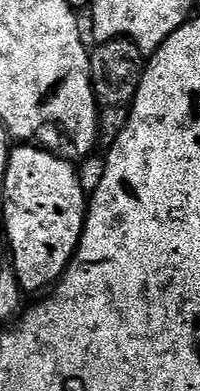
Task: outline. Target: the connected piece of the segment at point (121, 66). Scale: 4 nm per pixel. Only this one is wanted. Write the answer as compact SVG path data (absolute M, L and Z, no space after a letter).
M114 38L110 42L98 42L95 47L90 50L90 71L98 105L98 128L101 141L112 144L128 124L147 59L131 38Z

